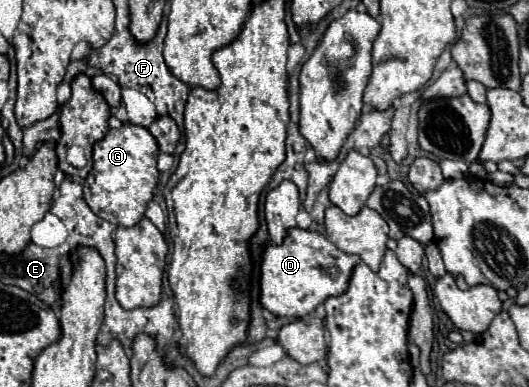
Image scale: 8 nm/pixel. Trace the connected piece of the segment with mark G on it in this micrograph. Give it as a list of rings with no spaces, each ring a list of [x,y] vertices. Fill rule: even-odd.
[[[124,123],[118,129],[110,129],[104,139],[94,143],[94,167],[84,179],[84,199],[88,207],[114,225],[134,227],[154,195],[158,183],[158,143],[146,127]]]

